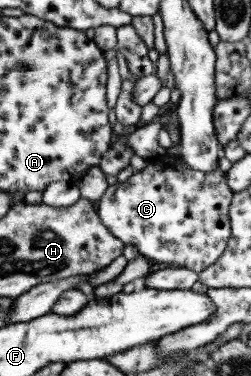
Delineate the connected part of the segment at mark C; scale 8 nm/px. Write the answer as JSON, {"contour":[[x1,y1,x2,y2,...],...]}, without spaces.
{"contour":[[147,161,146,165,138,171,134,171,133,174,124,182,116,182,114,185,107,185,104,193,98,199,97,214,102,222,102,225,116,237,124,246,131,245,136,248,138,253,149,260,152,260,155,266,171,266,171,267,183,267,195,271,198,273,202,269,207,268,208,265,213,264,220,254,224,251,226,242,230,238,229,219,227,216,227,209,232,197,231,189,225,180,225,172,219,168,213,169,211,172,197,172,190,169,184,163,175,163,172,165,160,165,158,163,154,165,151,161]]}

